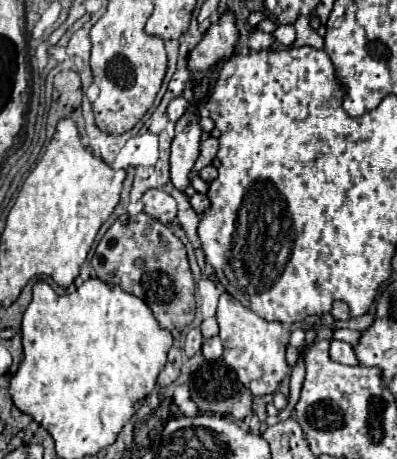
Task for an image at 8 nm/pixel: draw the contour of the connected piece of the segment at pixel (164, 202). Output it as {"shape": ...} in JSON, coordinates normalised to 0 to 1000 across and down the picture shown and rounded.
{"shape":[[[373,414],[358,427],[363,462],[413,488],[428,488],[443,475],[443,436],[408,414]]]}

